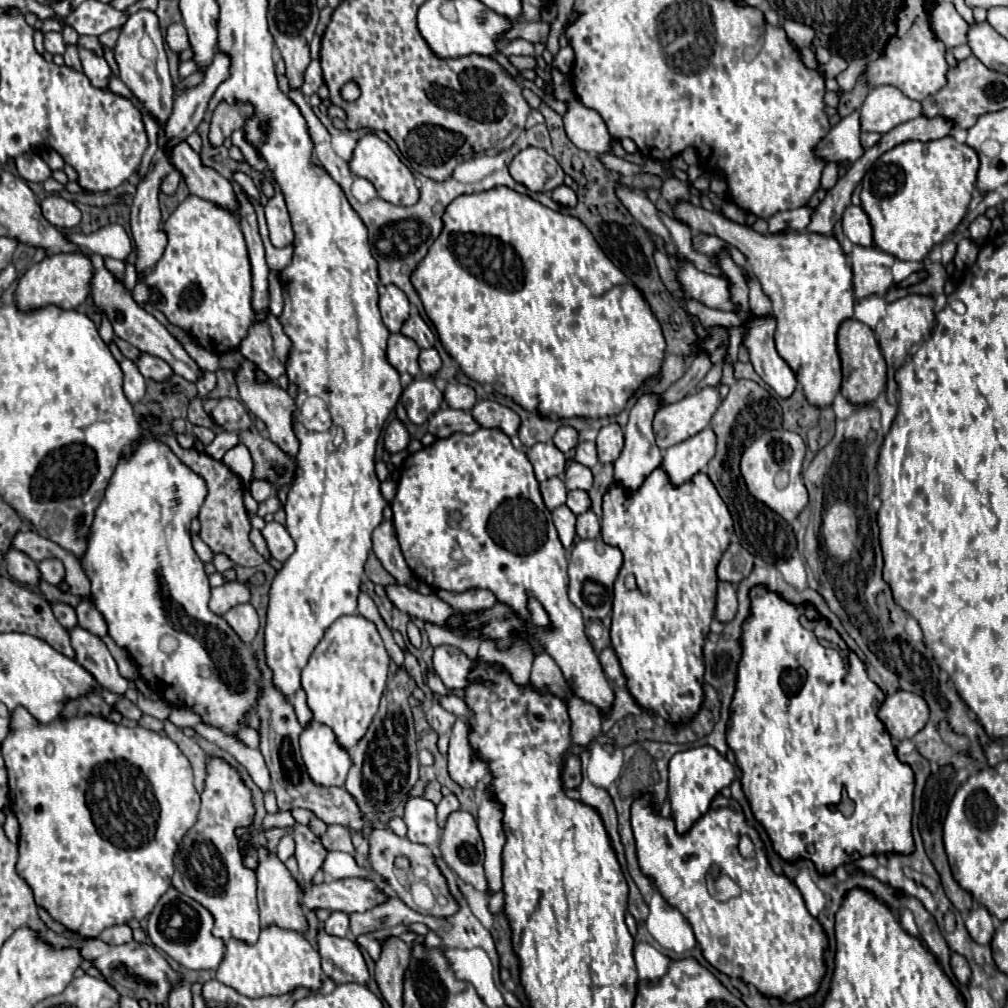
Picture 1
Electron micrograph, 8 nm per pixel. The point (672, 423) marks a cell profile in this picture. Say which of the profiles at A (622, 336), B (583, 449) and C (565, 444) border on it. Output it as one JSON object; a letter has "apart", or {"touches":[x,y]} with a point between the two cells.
{"A":"apart","B":"apart","C":"apart"}

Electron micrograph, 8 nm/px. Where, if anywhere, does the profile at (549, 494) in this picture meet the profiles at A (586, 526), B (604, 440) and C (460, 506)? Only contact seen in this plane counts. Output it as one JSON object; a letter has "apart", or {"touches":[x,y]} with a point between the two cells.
{"A":"apart","B":"apart","C":{"touches":[542,498]}}

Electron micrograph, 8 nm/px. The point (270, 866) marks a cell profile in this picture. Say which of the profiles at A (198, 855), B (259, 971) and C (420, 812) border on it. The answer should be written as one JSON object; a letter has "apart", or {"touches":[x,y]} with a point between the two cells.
{"A":{"touches":[256,899]},"B":{"touches":[283,927]},"C":"apart"}

